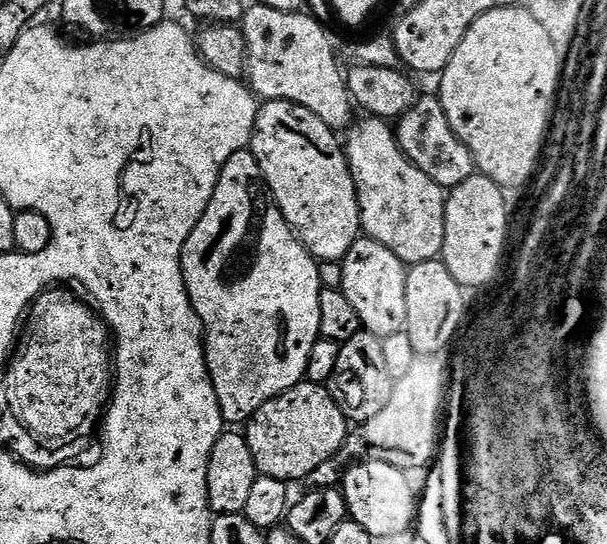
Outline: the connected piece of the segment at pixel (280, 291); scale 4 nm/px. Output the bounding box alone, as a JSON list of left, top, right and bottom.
[182,148,323,424]

